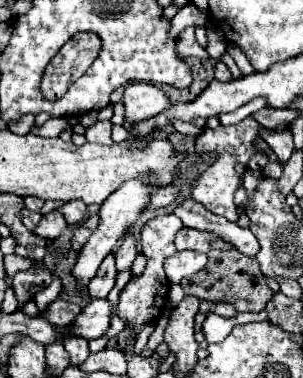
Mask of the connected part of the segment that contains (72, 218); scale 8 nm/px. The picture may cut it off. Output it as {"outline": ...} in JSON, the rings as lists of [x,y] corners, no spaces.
{"outline":[[[70,200],[58,210],[64,214],[64,218],[70,226],[82,224],[82,220],[86,220],[86,216],[88,216],[88,206],[82,204],[82,200]]]}

